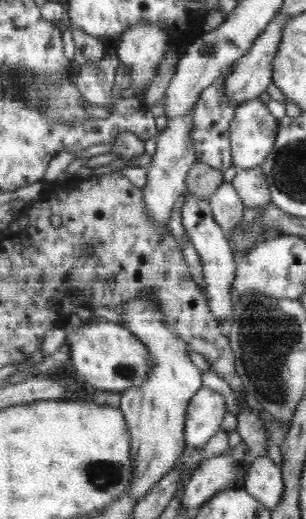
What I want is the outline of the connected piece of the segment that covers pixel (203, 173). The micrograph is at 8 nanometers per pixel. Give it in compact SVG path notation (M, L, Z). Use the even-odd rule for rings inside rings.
M196 160L188 170L186 190L197 195L199 199L209 200L211 194L223 182L223 174L223 171Z

